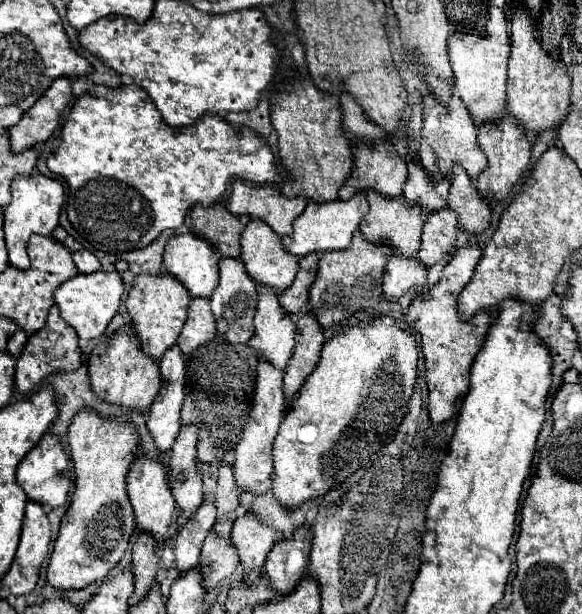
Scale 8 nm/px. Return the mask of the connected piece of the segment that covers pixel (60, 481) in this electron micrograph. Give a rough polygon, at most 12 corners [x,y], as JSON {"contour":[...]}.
{"contour":[[56,435],[20,461],[16,483],[28,499],[62,507],[70,491],[68,455]]}

